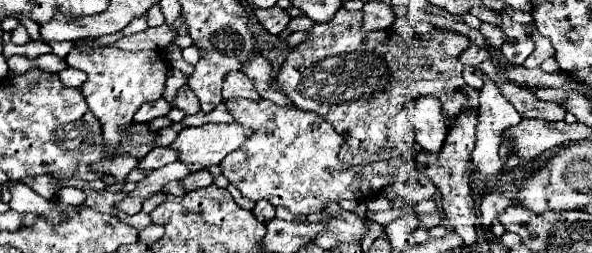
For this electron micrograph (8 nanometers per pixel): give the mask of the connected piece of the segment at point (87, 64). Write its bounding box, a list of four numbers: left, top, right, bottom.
[66,46,168,156]

